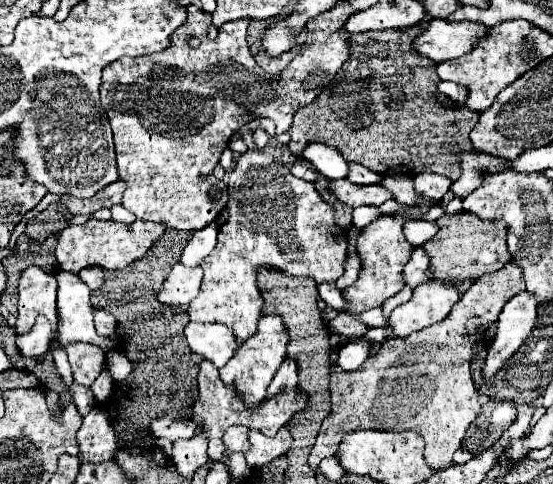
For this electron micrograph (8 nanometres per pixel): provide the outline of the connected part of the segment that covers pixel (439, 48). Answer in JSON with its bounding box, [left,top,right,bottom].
[414,19,488,63]

